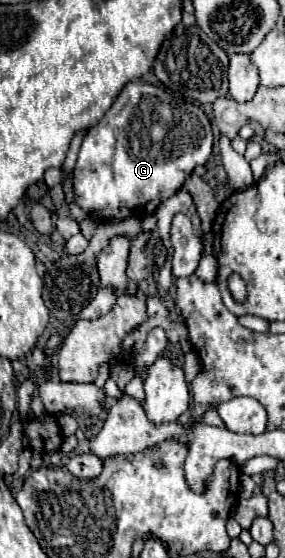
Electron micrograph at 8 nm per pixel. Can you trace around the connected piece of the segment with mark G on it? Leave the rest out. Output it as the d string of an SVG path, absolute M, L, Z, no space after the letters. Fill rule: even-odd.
M140 80L126 84L120 96L116 98L112 110L106 112L106 116L86 132L78 153L78 162L74 168L76 204L100 218L122 220L130 216L144 218L148 214L154 214L164 200L168 200L172 194L180 190L180 184L186 180L186 176L190 176L194 166L206 164L212 154L214 136L212 136L212 124L206 112L192 102L184 102L182 98L174 100L172 94L168 94L158 86L152 86ZM100 164L102 164L102 170L108 168L112 174L102 174Z

